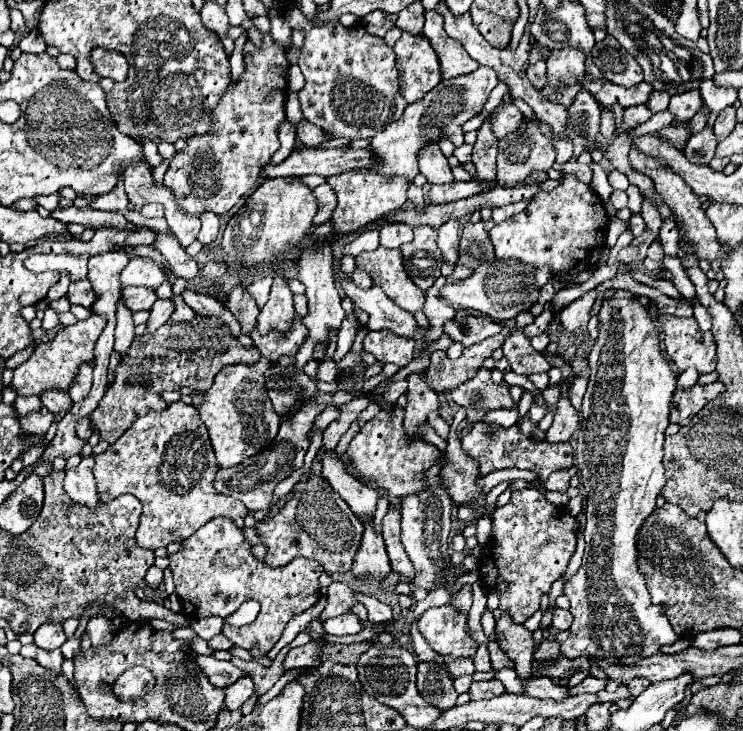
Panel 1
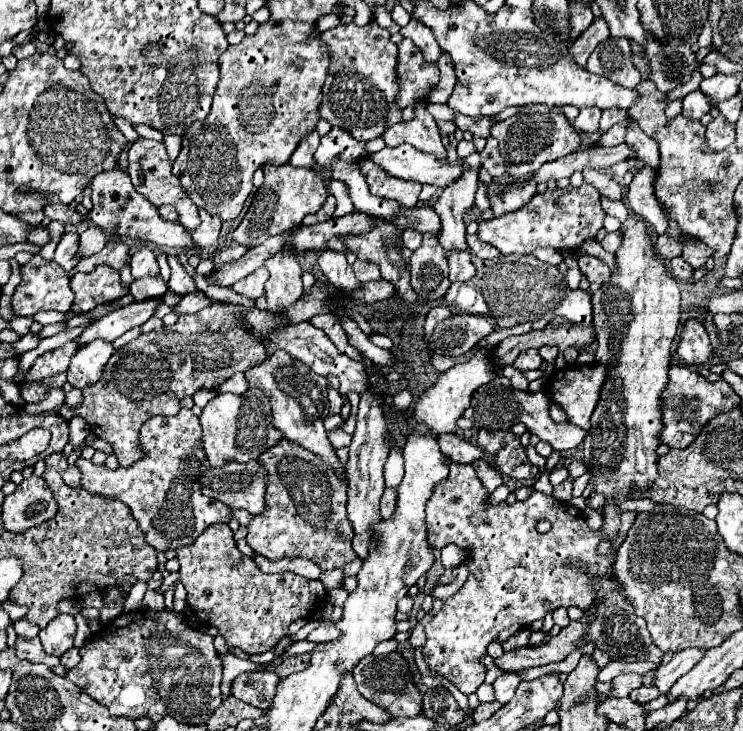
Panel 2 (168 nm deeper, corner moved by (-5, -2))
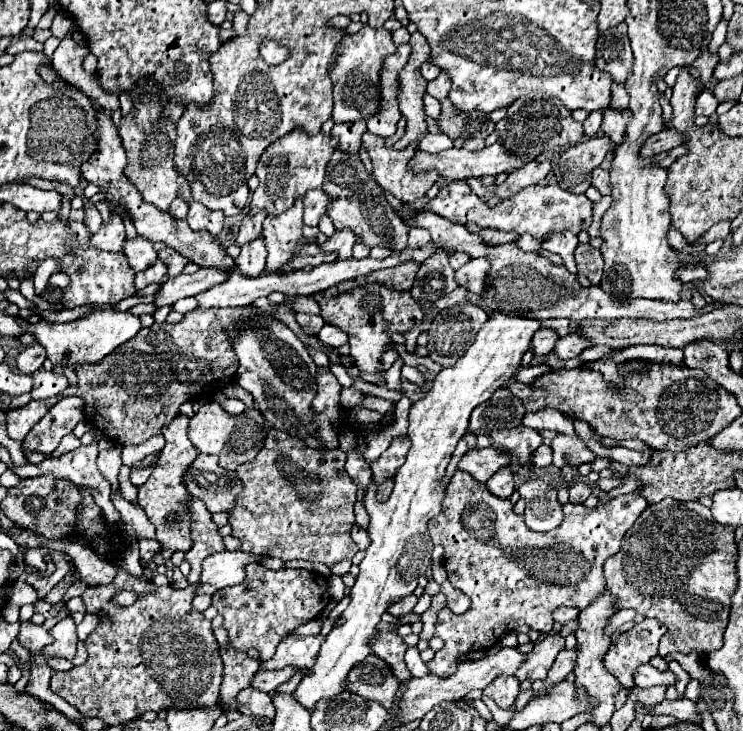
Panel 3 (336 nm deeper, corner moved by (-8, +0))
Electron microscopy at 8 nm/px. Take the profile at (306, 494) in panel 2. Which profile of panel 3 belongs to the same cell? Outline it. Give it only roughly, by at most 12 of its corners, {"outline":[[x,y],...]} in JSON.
{"outline":[[270,429],[228,511],[240,551],[332,567],[358,545],[342,449]]}

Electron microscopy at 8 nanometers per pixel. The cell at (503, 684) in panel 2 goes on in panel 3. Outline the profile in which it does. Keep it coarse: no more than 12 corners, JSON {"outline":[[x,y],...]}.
{"outline":[[562,635],[538,641],[516,671],[520,681],[546,679],[556,655]]}

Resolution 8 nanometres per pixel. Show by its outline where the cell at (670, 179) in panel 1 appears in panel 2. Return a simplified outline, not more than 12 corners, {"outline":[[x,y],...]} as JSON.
{"outline":[[635,121],[625,143],[635,157],[659,169],[659,145]]}

